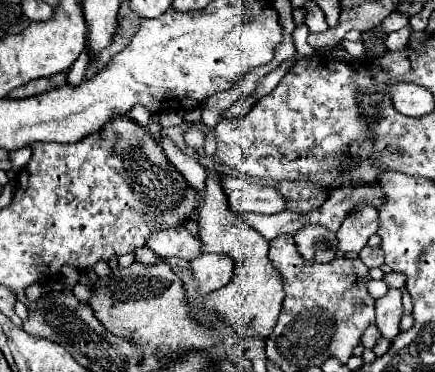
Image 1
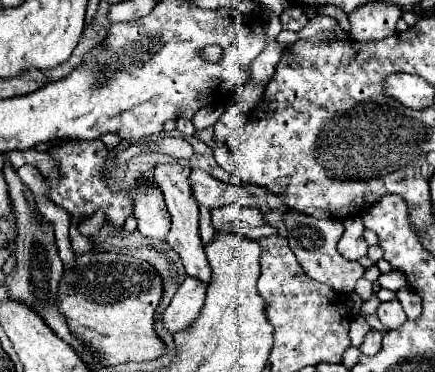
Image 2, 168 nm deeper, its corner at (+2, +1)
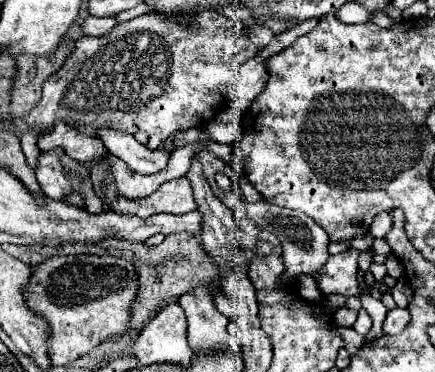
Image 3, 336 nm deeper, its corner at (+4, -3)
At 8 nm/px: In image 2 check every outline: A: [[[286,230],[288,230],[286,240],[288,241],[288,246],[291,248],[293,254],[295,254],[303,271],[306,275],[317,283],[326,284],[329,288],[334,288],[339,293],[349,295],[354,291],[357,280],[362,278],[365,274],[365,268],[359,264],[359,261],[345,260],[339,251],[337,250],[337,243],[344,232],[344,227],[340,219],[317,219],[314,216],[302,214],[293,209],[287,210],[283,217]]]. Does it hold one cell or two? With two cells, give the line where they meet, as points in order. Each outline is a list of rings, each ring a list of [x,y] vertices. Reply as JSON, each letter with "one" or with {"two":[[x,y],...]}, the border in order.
{"A":"one"}

